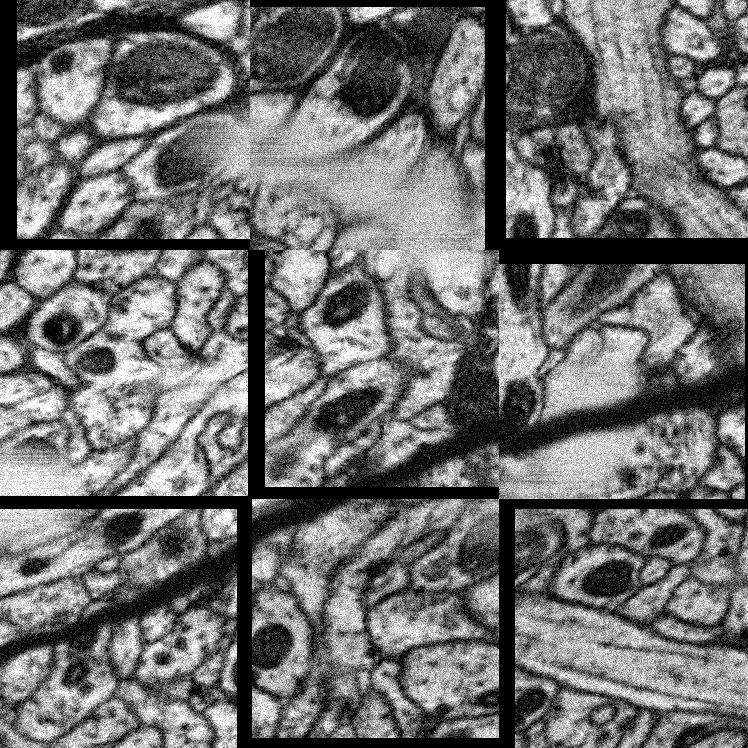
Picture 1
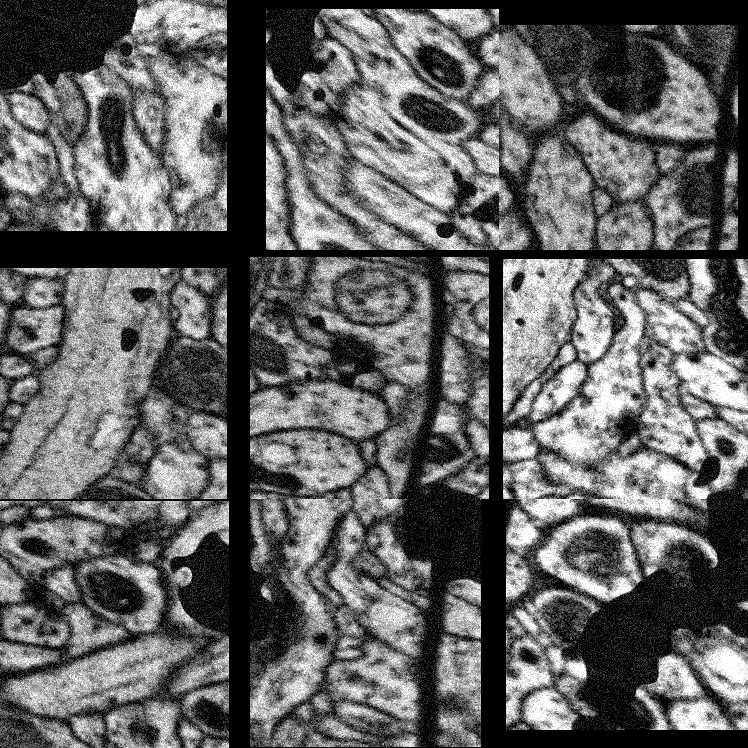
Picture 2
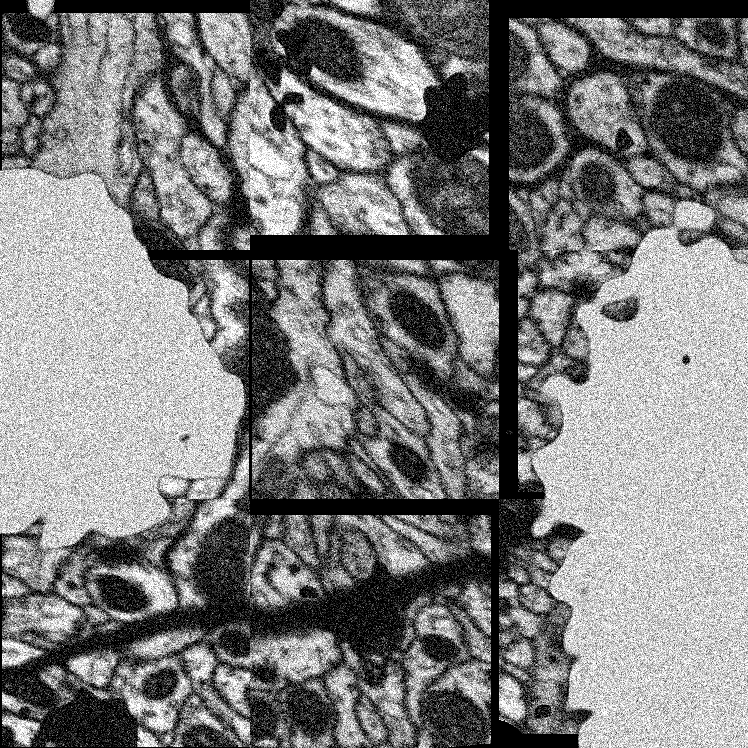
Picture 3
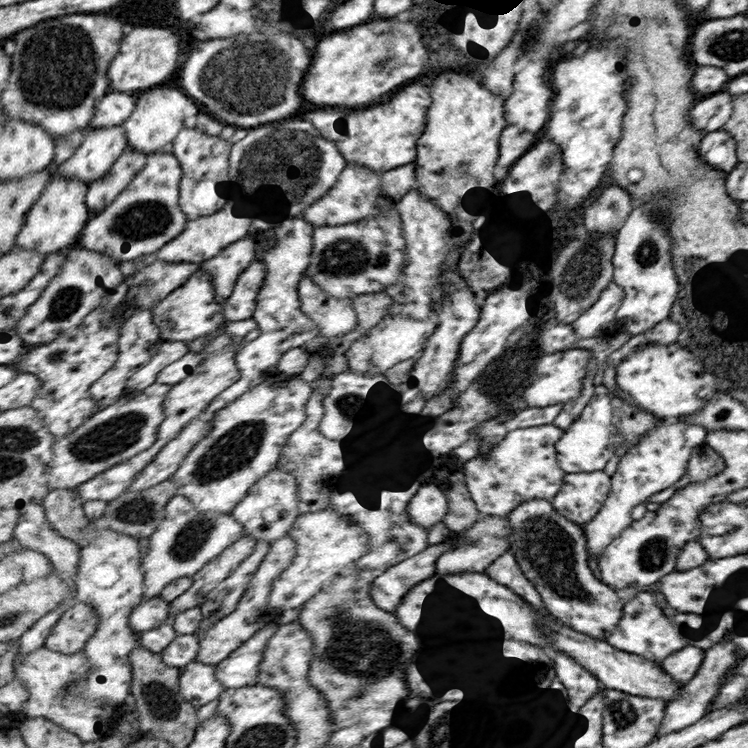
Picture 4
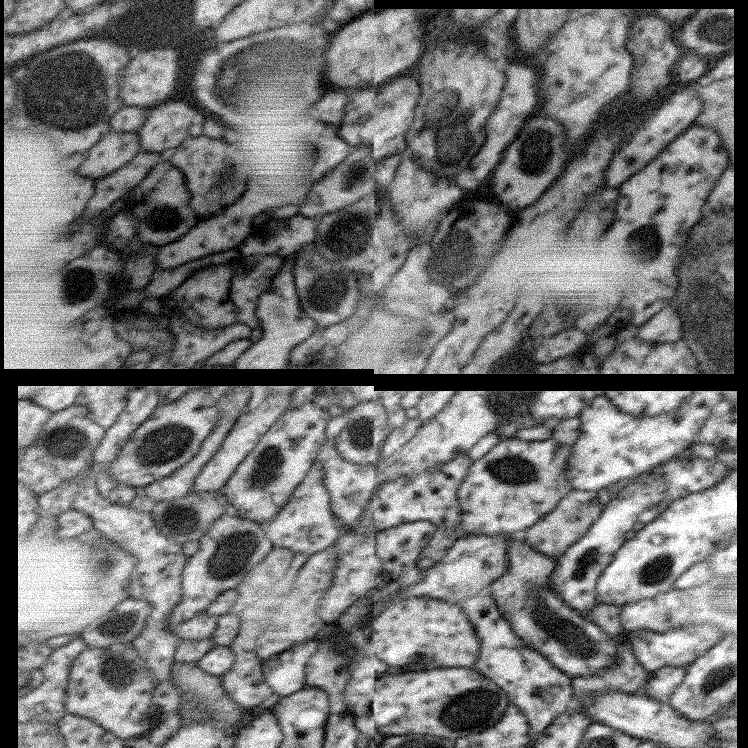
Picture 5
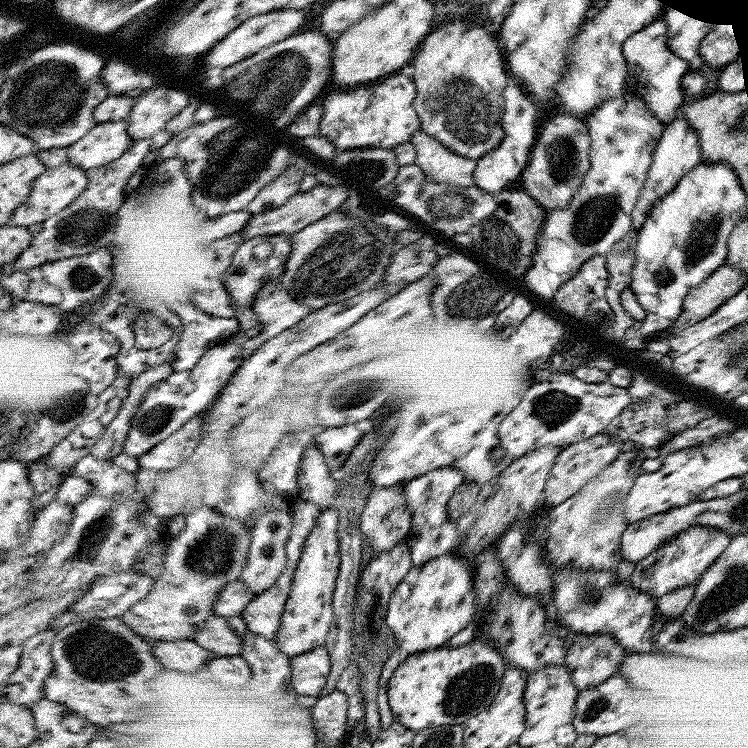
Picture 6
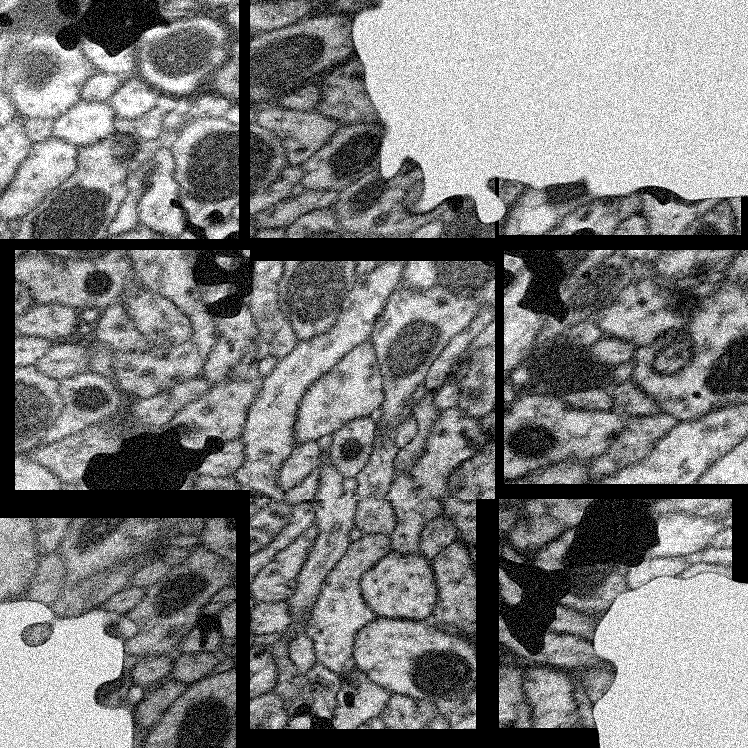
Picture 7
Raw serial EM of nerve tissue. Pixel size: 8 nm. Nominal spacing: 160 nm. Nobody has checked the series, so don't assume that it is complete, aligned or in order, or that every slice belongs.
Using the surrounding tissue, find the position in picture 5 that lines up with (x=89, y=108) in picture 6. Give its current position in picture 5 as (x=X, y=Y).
(x=105, y=108)

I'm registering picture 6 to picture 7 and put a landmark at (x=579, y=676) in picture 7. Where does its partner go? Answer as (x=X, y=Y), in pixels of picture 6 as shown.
(x=571, y=667)

